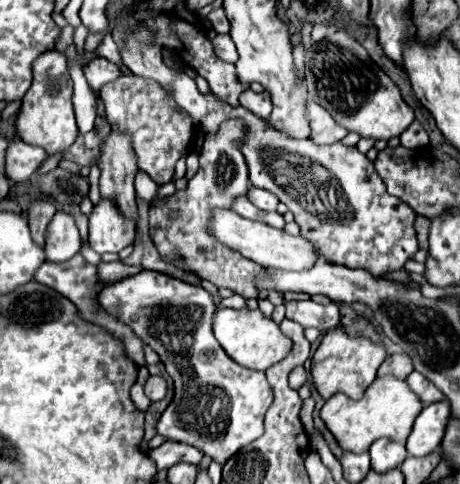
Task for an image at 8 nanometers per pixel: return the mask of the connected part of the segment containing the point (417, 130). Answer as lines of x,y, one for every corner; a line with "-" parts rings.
414,121
402,135
400,135
400,143
404,145
404,147
426,147
428,145
428,133
424,131
424,127
418,123
418,121

